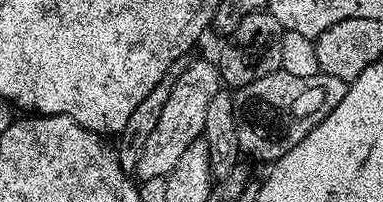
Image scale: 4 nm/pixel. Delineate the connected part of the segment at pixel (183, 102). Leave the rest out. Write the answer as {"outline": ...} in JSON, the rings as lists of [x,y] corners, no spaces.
{"outline":[[[213,61],[207,66],[196,66],[190,62],[185,67],[178,80],[175,79],[171,94],[163,105],[162,115],[158,118],[158,124],[154,132],[147,137],[144,150],[140,152],[135,173],[140,174],[141,179],[167,176],[174,164],[178,164],[178,156],[182,156],[182,152],[203,135],[207,105],[221,86],[219,69]]]}

